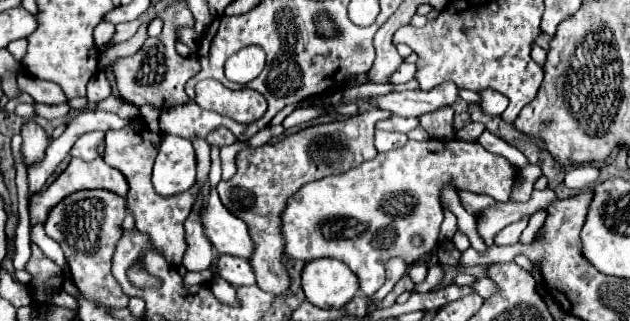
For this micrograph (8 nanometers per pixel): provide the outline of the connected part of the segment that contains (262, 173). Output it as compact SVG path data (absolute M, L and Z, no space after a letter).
M371 109L357 113L345 121L321 123L305 127L297 133L281 137L277 143L267 143L261 147L245 147L237 153L237 173L229 181L217 185L221 203L249 227L255 251L249 257L249 265L257 277L257 285L263 291L281 295L289 287L289 277L283 267L283 241L279 235L281 229L281 209L285 201L297 193L305 183L323 179L327 175L341 175L353 167L359 167L363 161L375 159L377 149L373 147L373 131L379 119L389 117L381 109Z

